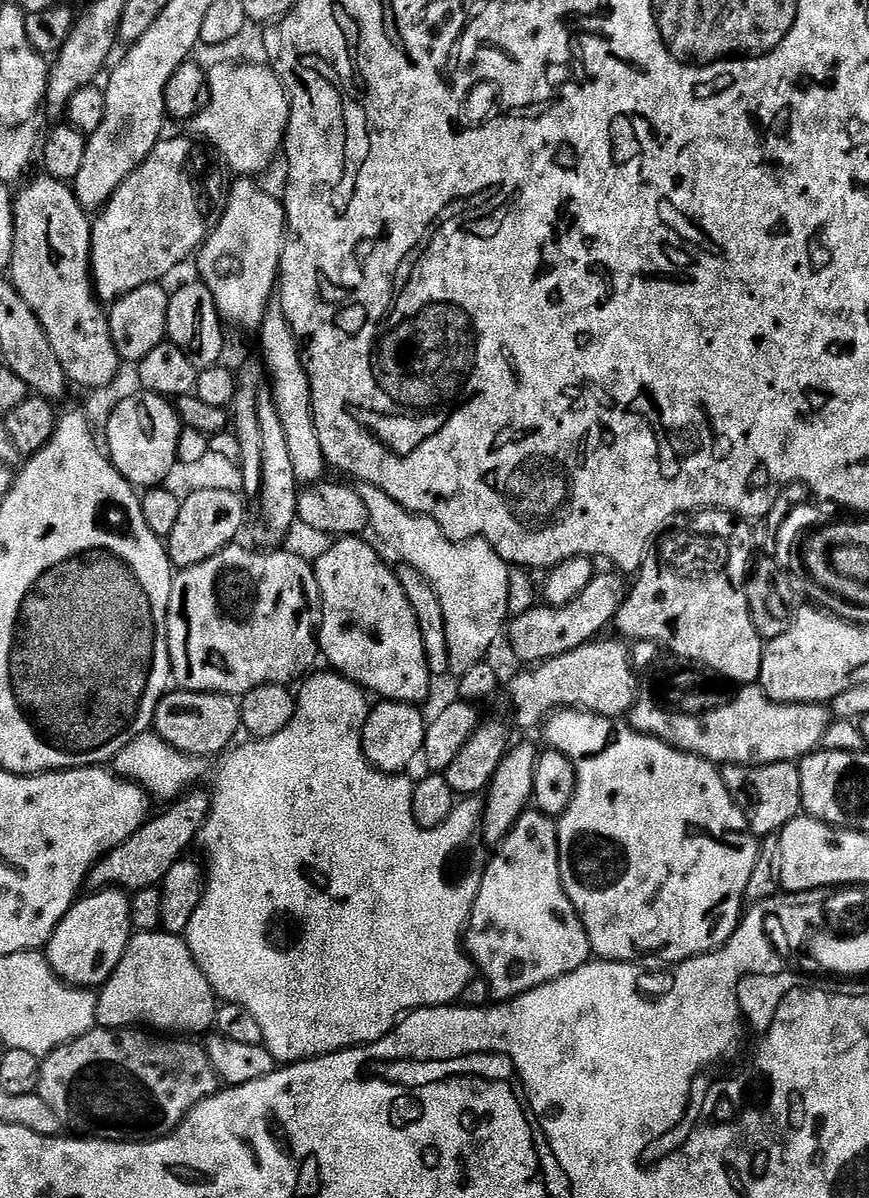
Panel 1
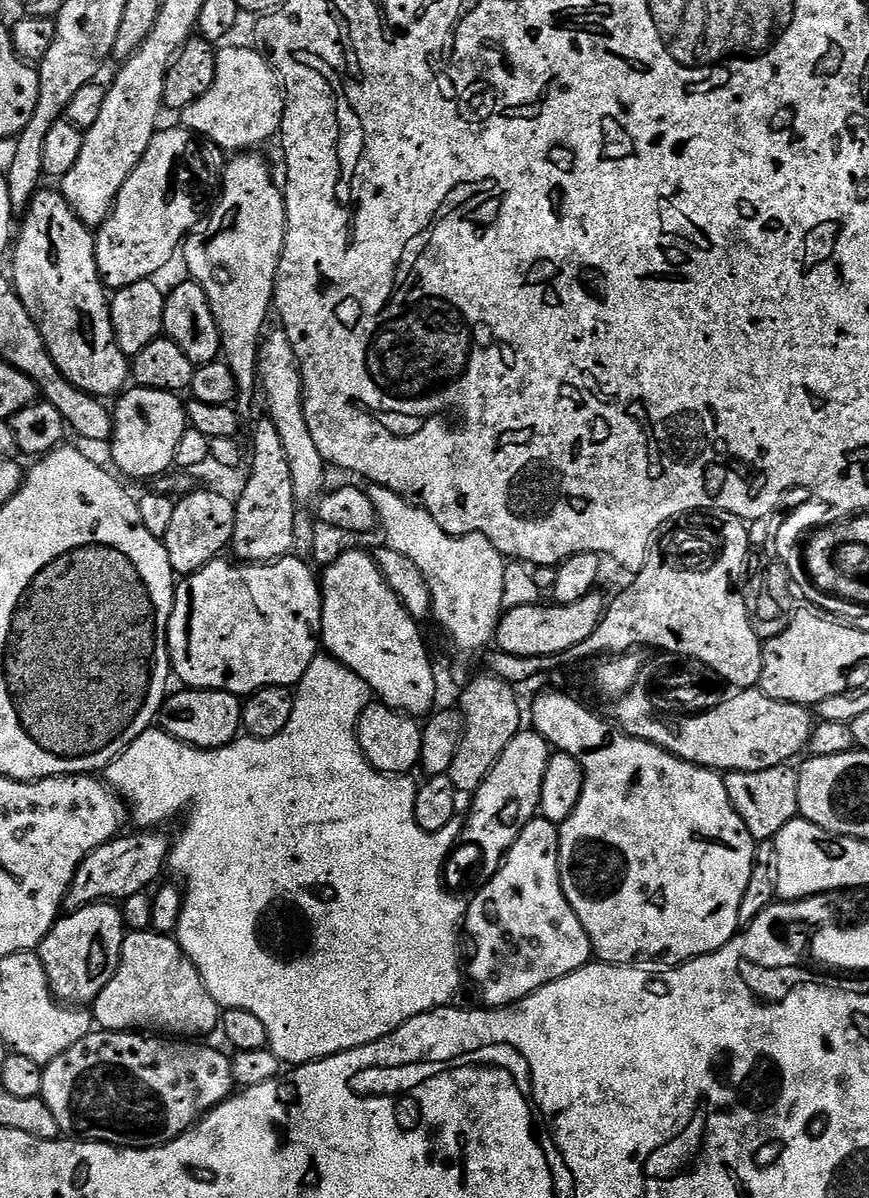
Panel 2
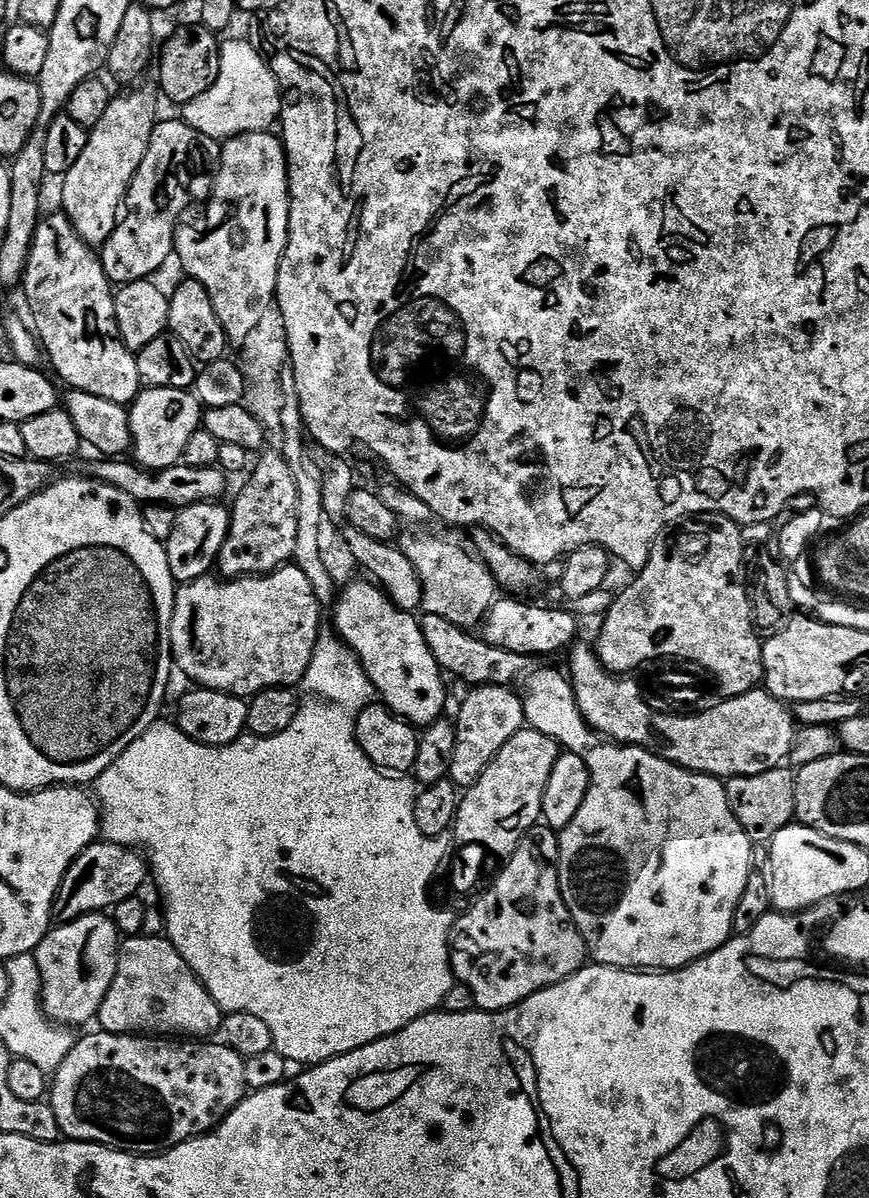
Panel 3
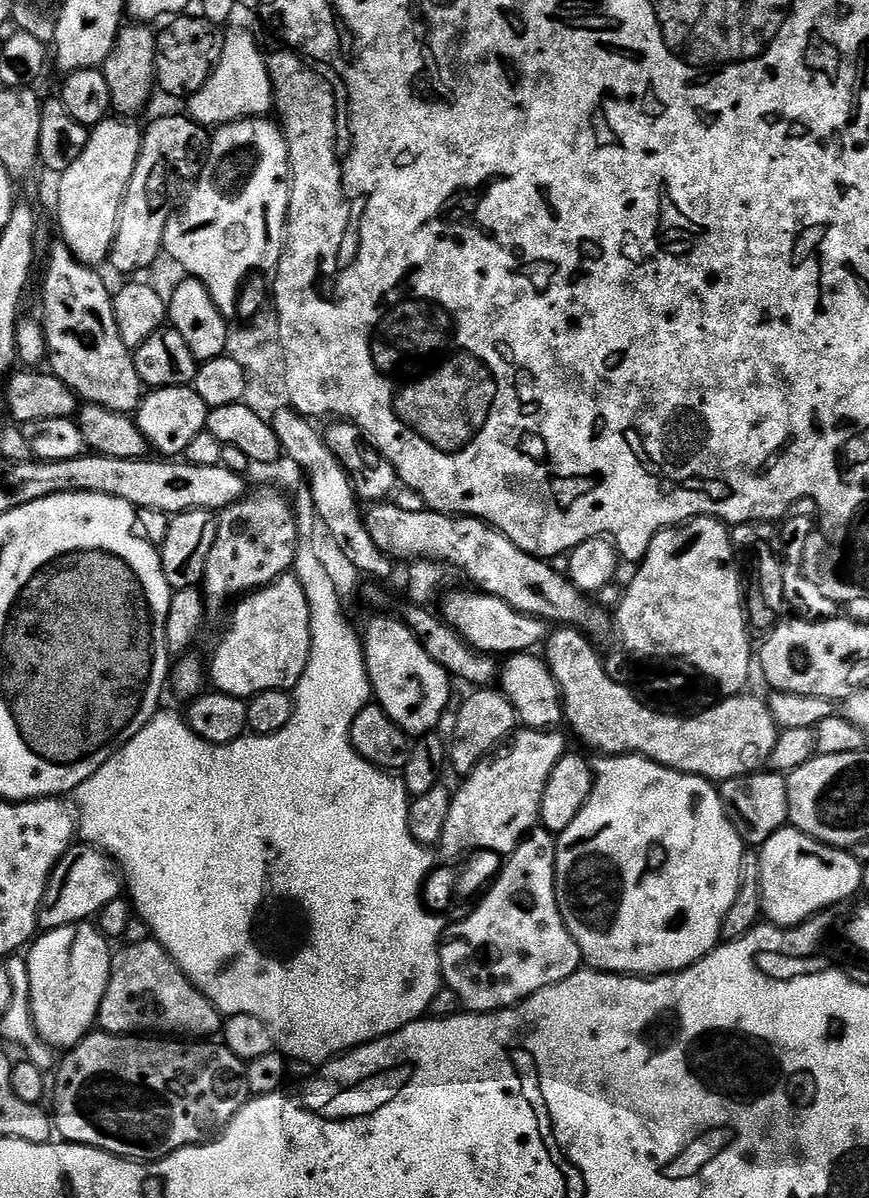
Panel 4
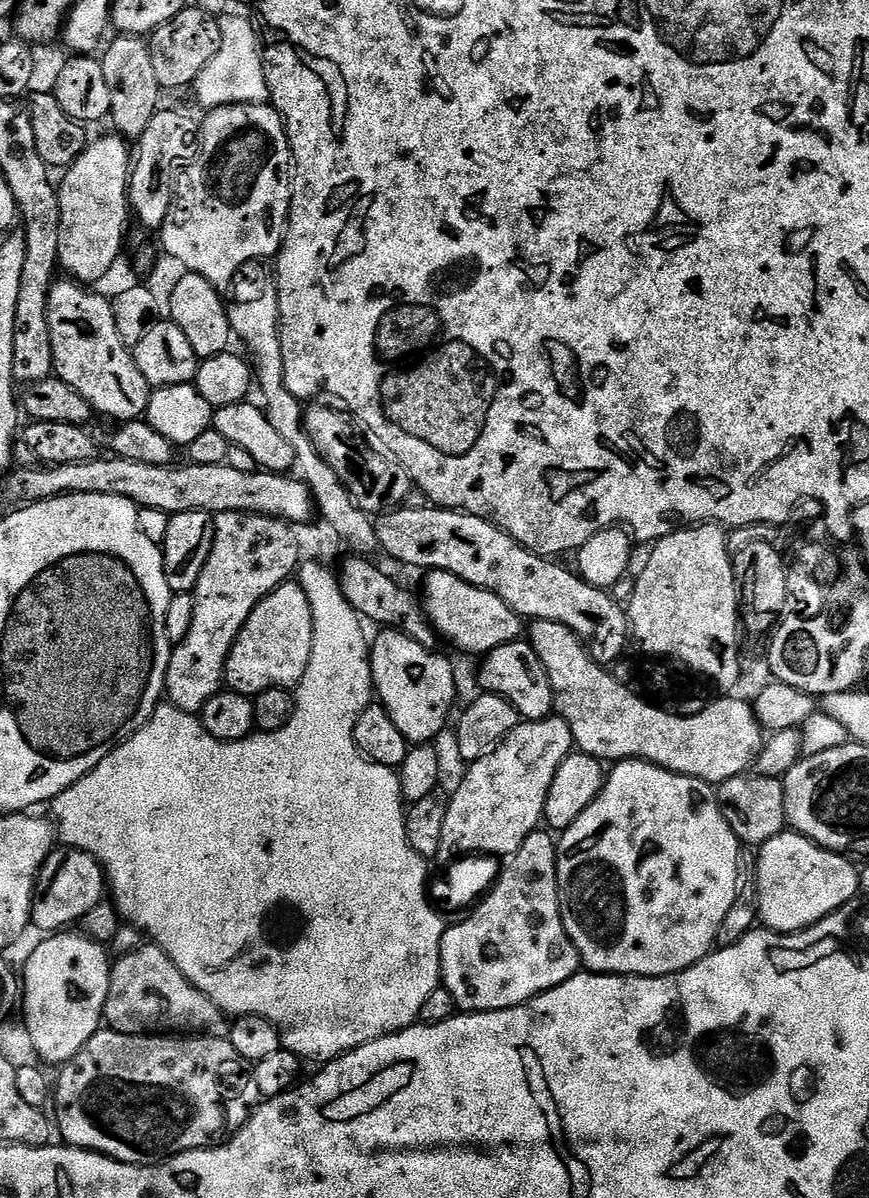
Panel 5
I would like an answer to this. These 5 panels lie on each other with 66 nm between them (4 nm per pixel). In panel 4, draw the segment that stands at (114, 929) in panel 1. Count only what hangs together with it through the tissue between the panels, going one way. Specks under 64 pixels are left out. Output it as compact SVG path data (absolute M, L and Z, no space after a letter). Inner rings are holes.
M92 922L49 928L41 931L33 939L26 952L28 973L30 974L30 1006L32 1007L34 1026L45 1044L56 1050L59 1048L71 1050L75 1048L79 1040L83 1040L89 1032L93 1031L100 1015L106 986L110 982L113 955L114 948L108 937Z

